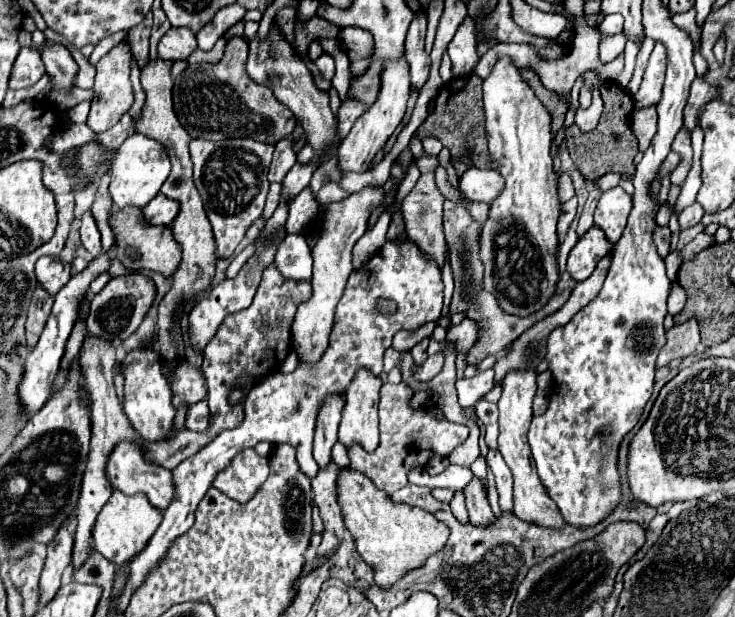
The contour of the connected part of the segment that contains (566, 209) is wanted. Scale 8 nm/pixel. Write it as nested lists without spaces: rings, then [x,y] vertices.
[[[573,196],[570,200],[562,203],[562,208],[560,212],[560,216],[557,222],[557,233],[559,242],[564,240],[564,236],[566,236],[566,230],[572,224],[576,214],[578,207],[578,198],[577,196]]]

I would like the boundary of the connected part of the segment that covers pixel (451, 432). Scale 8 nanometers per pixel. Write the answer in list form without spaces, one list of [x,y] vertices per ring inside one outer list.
[[[390,382],[384,384],[380,392],[380,444],[378,444],[384,448],[378,448],[372,454],[360,450],[360,446],[352,446],[352,450],[348,450],[350,466],[368,476],[386,494],[394,494],[396,490],[400,490],[408,482],[406,478],[408,470],[422,468],[424,462],[428,462],[430,454],[450,456],[450,452],[468,438],[466,426],[448,420],[438,422],[426,410],[412,410],[408,406],[412,394],[414,392],[406,386],[406,382],[400,382],[396,386],[392,386]]]

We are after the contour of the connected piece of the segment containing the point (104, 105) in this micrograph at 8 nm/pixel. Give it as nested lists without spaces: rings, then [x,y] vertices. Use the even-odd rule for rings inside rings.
[[[118,44],[116,48],[112,48],[108,54],[104,54],[100,58],[100,62],[96,64],[96,82],[94,82],[94,90],[98,94],[96,100],[92,100],[92,108],[88,114],[88,126],[94,132],[104,132],[108,128],[112,128],[124,112],[130,110],[132,102],[134,102],[134,94],[132,94],[132,84],[130,84],[130,60],[132,60],[132,50],[130,44]]]

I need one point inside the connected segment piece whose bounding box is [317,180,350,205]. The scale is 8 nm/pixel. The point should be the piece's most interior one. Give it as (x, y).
(330, 192)

